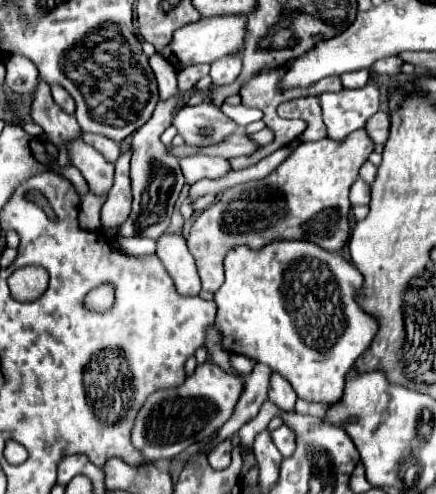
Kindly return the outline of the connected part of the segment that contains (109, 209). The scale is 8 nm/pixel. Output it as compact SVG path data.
M130 151L122 153L116 161L114 185L108 193L108 201L102 207L102 231L118 227L126 221L132 209L132 189L130 189Z

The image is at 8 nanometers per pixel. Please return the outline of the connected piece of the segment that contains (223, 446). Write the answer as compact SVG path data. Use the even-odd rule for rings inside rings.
M224 439L214 445L212 453L208 453L208 461L214 469L226 469L230 465L230 453L232 453L232 439Z

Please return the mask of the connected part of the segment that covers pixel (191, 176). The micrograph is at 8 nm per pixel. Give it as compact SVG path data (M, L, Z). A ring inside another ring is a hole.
M210 155L182 157L180 159L180 167L182 167L182 173L184 173L184 177L186 177L186 181L190 185L200 181L202 177L220 179L220 177L224 177L230 171L226 159L222 159L222 157L210 157Z

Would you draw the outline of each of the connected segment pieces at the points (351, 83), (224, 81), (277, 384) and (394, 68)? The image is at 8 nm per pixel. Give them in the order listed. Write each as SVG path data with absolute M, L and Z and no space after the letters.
M360 69L360 71L350 71L342 75L342 83L346 89L360 89L368 83L370 77L370 69Z
M228 55L224 59L218 59L212 63L212 87L220 87L220 85L230 85L238 79L242 71L242 59L240 55Z
M272 373L268 399L270 399L280 411L294 411L294 403L296 403L298 397L296 397L292 385L288 385L278 373Z
M392 55L392 57L384 57L384 59L378 59L374 65L372 65L372 71L376 73L382 73L382 75L396 75L400 71L400 65L402 61Z

